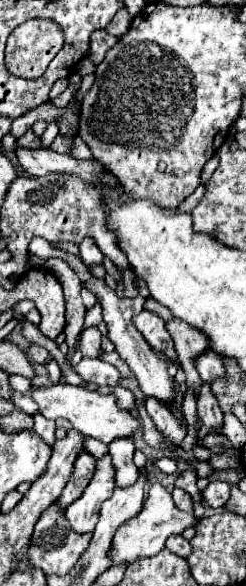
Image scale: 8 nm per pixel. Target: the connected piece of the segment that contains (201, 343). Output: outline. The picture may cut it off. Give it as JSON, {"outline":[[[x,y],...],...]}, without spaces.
{"outline":[[[181,319],[167,321],[167,331],[171,333],[171,337],[175,341],[175,351],[179,355],[181,367],[187,375],[187,391],[193,391],[193,395],[197,397],[201,391],[203,379],[197,375],[195,363],[197,363],[197,355],[201,355],[201,351],[209,349],[209,341],[201,331],[189,327],[187,323],[181,323]]]}

